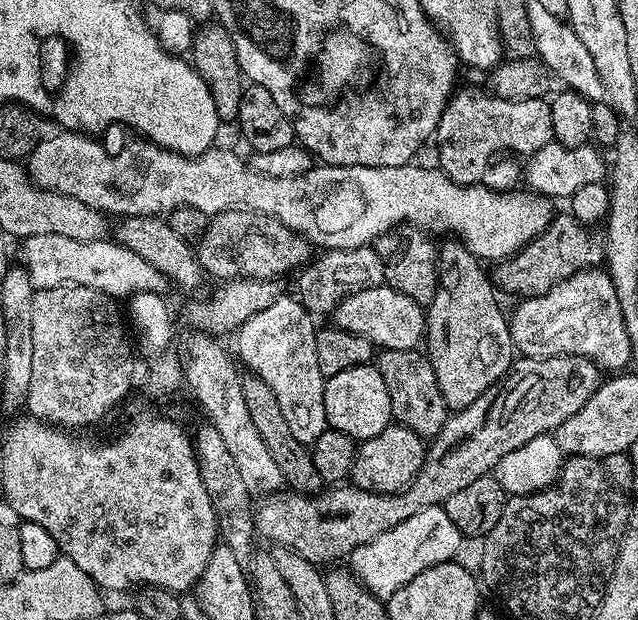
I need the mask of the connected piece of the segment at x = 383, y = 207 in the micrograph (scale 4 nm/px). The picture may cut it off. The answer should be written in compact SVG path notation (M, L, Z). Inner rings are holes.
M62 130L43 137L38 147L25 159L24 169L31 182L39 190L52 190L55 194L72 196L80 204L88 204L94 210L101 210L107 216L158 216L171 210L182 210L190 206L201 214L213 216L225 210L255 210L267 214L292 232L305 238L311 247L328 250L347 250L373 244L376 239L403 224L417 226L431 235L453 235L462 242L479 260L494 258L506 260L527 246L532 239L550 227L551 199L540 194L525 192L503 192L489 190L487 186L461 186L452 181L441 169L425 170L419 164L393 166L392 168L372 168L371 166L328 166L315 164L300 176L269 178L260 174L238 154L230 150L211 148L203 154L177 154L157 146L154 142L134 140L131 146L123 148L119 154L109 154L98 143L97 137L77 130Z

